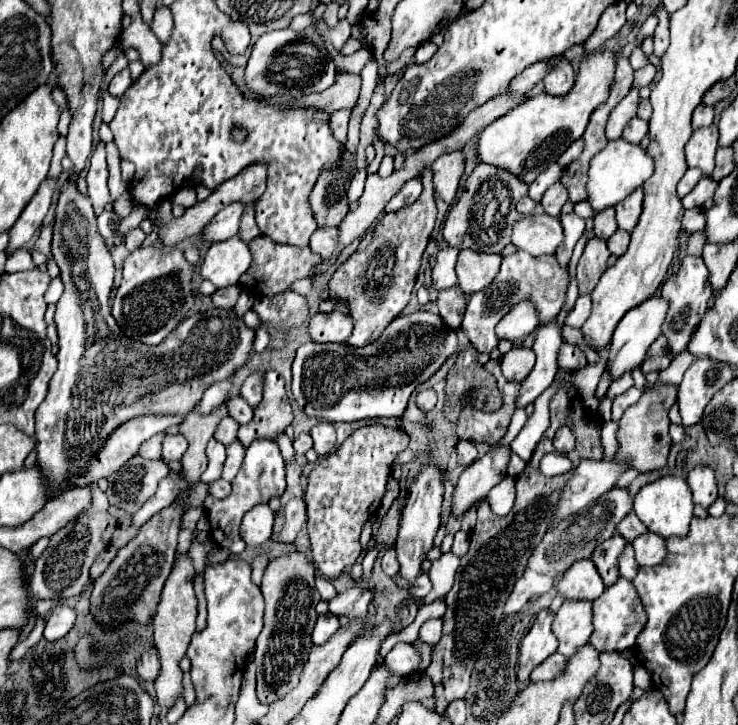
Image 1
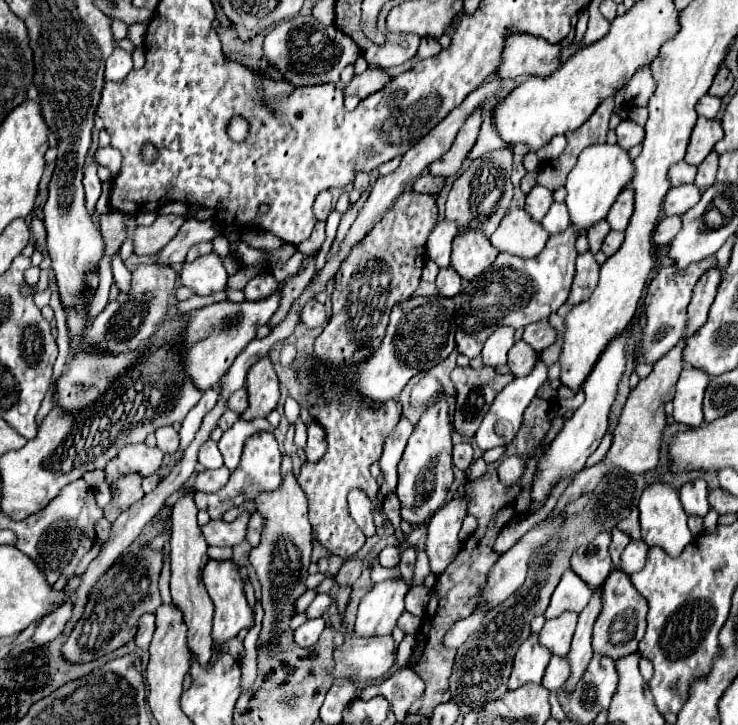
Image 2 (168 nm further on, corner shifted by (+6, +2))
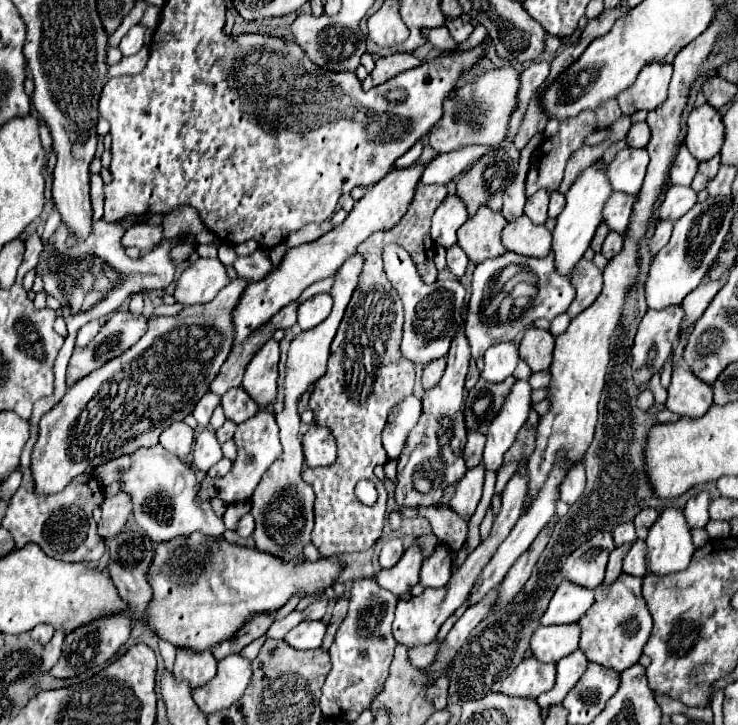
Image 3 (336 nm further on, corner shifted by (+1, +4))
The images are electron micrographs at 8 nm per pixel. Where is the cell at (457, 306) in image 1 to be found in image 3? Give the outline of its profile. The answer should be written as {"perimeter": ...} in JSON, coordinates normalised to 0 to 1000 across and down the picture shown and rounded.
{"perimeter":[[[614,339],[614,342],[606,345],[606,372],[608,372],[614,381],[619,381],[619,386],[627,383],[630,370],[633,370],[633,361],[636,361],[636,359],[633,359],[630,348],[625,348],[622,339]]]}

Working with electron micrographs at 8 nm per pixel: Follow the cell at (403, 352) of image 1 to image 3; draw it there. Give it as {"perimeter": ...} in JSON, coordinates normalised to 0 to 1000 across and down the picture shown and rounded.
{"perimeter":[[[527,337],[519,348],[522,375],[530,394],[538,400],[541,411],[546,414],[549,428],[549,447],[546,447],[546,469],[543,469],[543,494],[560,499],[562,505],[579,505],[587,497],[603,494],[614,463],[627,447],[627,428],[630,428],[630,397],[622,386],[592,386],[587,392],[573,392],[557,353],[535,337]]]}

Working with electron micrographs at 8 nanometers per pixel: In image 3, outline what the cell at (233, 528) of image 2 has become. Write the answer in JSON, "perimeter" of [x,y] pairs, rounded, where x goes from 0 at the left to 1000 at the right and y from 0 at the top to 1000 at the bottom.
{"perimeter":[[[218,612],[207,618],[188,618],[178,629],[180,640],[172,657],[164,657],[161,665],[167,665],[167,679],[180,684],[183,717],[207,748],[226,748],[237,739],[256,739],[262,734],[272,734],[278,739],[302,739],[302,714],[286,703],[283,692],[272,695],[264,687],[270,665],[248,634],[229,626],[224,618],[218,618]]]}

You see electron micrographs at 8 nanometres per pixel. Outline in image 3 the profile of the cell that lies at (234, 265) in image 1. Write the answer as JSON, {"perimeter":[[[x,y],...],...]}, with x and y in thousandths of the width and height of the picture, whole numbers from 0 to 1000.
{"perimeter":[[[267,356],[240,386],[237,414],[248,422],[283,417],[310,389],[308,372],[294,356]]]}

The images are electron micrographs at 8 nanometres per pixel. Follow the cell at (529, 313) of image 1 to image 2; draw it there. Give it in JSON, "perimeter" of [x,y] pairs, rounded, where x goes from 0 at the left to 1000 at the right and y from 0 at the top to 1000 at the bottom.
{"perimeter":[[[675,450],[672,458],[656,472],[656,483],[653,483],[656,505],[664,505],[664,508],[683,505],[694,474],[696,474],[696,452]]]}

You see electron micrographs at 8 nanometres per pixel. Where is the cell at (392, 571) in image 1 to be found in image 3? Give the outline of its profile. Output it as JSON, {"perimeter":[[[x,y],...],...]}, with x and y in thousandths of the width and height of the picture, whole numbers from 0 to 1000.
{"perimeter":[[[541,742],[527,745],[527,748],[519,753],[516,764],[514,764],[514,778],[516,778],[516,783],[530,783],[530,781],[535,781],[535,778],[543,772],[546,761],[549,761],[549,756],[546,756],[546,750],[543,750]]]}

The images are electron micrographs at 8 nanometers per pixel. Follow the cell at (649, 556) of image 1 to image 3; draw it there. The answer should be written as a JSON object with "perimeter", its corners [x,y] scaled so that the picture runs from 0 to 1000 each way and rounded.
{"perimeter":[[[863,745],[850,767],[844,770],[844,789],[855,794],[874,794],[877,792],[877,778],[874,778],[874,748]]]}

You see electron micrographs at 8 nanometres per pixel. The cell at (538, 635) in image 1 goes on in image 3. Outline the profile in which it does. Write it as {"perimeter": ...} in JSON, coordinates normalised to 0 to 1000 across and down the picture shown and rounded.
{"perimeter":[[[725,905],[709,908],[706,916],[682,938],[679,954],[701,963],[728,963],[752,943],[752,916],[733,913]]]}

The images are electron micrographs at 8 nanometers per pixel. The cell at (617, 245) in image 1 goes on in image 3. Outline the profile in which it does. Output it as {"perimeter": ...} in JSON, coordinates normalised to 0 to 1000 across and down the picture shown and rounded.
{"perimeter":[[[825,320],[822,328],[820,328],[820,334],[817,334],[814,350],[817,350],[822,359],[828,359],[833,350],[841,348],[841,339],[844,339],[844,326],[836,323],[836,320]]]}

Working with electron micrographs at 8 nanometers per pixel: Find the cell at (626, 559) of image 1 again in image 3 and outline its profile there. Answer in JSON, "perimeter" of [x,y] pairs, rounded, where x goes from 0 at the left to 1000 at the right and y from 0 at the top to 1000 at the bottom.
{"perimeter":[[[858,720],[836,726],[833,734],[831,734],[831,742],[833,742],[833,753],[844,753],[844,750],[860,748],[863,737],[860,737],[860,728],[858,728]]]}

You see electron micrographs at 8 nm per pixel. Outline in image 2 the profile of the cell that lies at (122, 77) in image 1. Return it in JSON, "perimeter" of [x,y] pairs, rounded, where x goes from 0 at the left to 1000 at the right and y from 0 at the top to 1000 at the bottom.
{"perimeter":[[[157,63],[157,69],[144,83],[144,110],[163,113],[179,97],[179,72],[171,72]]]}

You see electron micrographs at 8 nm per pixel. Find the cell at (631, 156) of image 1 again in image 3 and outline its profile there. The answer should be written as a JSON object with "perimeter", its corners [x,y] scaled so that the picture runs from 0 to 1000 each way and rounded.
{"perimeter":[[[801,226],[793,234],[787,234],[787,240],[779,246],[776,257],[766,268],[768,281],[766,281],[763,292],[757,295],[755,312],[749,317],[747,342],[752,348],[752,364],[760,378],[771,378],[776,372],[776,367],[782,364],[782,359],[790,356],[809,312],[817,306],[817,287],[820,287],[828,268],[831,268],[831,259],[822,246],[822,226],[817,226],[817,229]]]}

